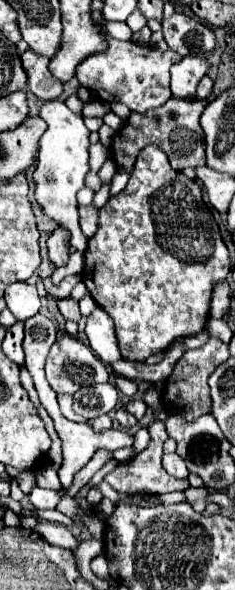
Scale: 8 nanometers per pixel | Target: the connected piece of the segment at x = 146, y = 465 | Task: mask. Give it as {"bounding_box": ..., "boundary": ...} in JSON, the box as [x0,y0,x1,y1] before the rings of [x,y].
{"bounding_box":[106,420,188,494],"boundary":[[[156,420],[152,422],[152,442],[148,444],[148,448],[144,448],[134,460],[130,462],[120,462],[112,472],[106,474],[106,482],[116,488],[118,492],[146,492],[146,494],[166,494],[166,492],[174,492],[174,490],[184,490],[188,488],[188,480],[178,480],[174,476],[170,476],[160,460],[162,460],[162,444],[168,438],[166,430],[164,430],[164,422]]]}

